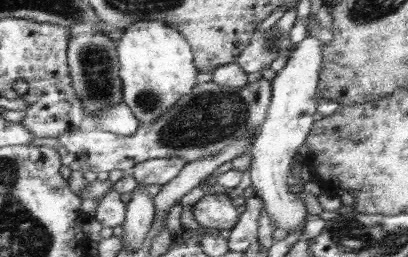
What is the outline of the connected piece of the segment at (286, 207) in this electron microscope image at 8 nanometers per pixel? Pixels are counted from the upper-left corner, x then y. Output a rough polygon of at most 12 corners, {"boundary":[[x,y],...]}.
{"boundary":[[323,41],[271,80],[249,167],[276,229],[303,230],[291,165],[315,123]]}

